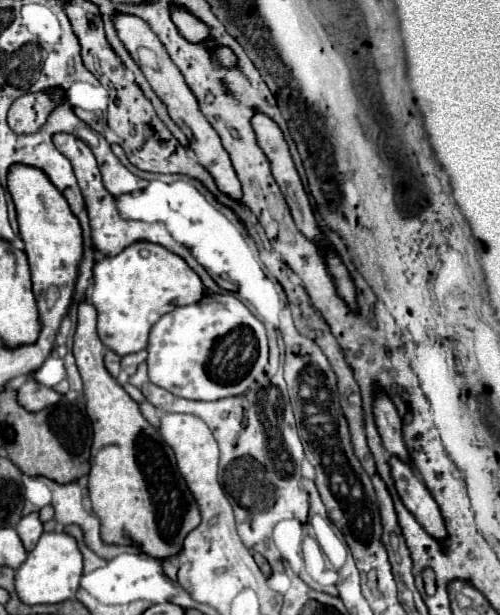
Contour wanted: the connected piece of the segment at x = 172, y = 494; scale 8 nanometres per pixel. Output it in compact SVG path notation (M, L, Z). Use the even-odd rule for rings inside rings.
M83 300L77 312L73 356L83 378L87 414L93 424L89 458L89 498L101 520L101 536L107 544L135 544L151 558L179 554L187 532L199 526L201 514L185 480L181 478L173 450L143 418L139 404L119 386L103 364L103 342L97 336L95 306Z

